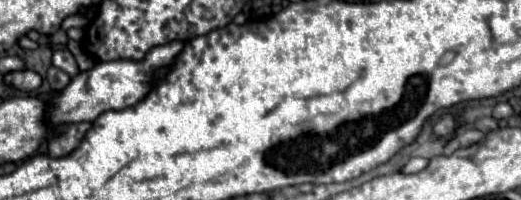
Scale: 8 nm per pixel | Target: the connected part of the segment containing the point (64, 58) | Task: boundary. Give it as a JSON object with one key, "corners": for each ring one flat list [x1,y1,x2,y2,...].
{"corners":[[56,50,54,56,52,56,52,64,64,72,68,72,70,76,76,76,80,70,76,66,76,60,74,56,68,52,68,50]]}

